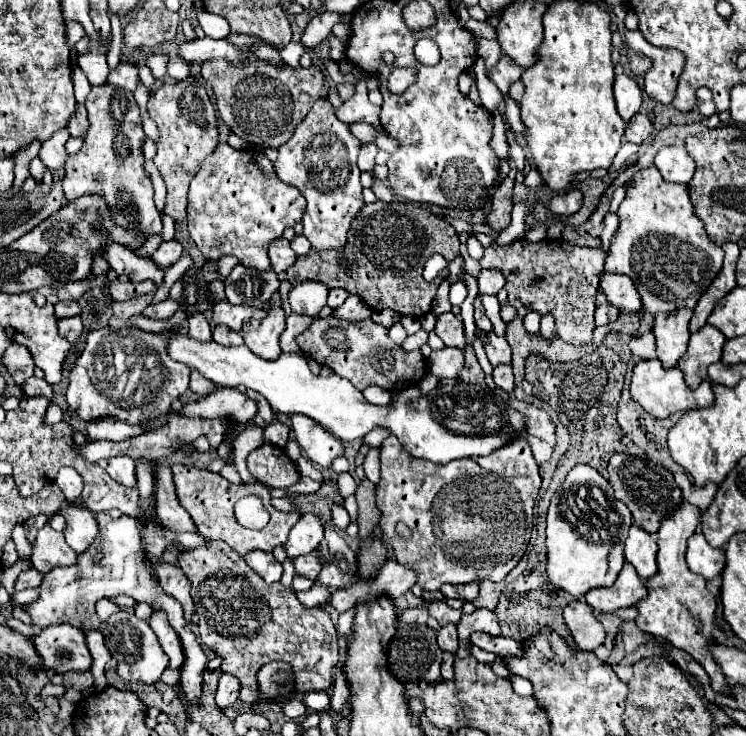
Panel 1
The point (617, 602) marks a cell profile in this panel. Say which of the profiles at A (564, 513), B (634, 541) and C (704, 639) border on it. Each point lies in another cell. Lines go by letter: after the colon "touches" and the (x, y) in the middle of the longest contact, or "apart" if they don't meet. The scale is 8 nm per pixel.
A: touches (608, 585)
B: touches (635, 570)
C: touches (646, 595)

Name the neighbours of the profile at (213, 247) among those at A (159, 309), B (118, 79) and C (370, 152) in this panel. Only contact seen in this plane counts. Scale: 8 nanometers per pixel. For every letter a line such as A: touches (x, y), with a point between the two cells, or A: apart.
A: apart
B: apart
C: apart

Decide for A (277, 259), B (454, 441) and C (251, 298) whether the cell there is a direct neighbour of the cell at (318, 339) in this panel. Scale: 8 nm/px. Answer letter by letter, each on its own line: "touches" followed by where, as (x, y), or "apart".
A: apart
B: touches (349, 381)
C: apart

